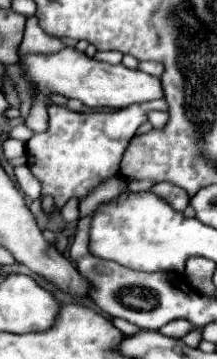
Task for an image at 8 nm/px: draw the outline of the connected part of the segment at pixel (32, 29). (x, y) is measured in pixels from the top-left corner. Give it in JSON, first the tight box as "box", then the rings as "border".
{"box":[21,17,63,55],"border":[[[29,17],[27,19],[27,27],[25,27],[25,37],[21,43],[21,53],[25,55],[33,55],[33,53],[57,53],[61,51],[63,43],[57,37],[51,37],[47,33],[41,31],[41,27],[37,25],[37,17]]]}

